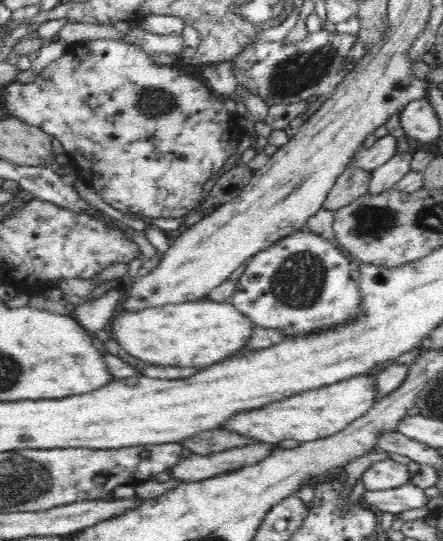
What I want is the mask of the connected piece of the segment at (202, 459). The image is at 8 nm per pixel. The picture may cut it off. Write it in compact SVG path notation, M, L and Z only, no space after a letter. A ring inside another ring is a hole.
M262 443L230 448L230 450L207 455L191 453L187 457L182 457L168 471L171 473L170 479L180 479L182 482L202 481L206 478L214 478L218 474L234 472L248 464L258 464L260 460L264 460L266 456L270 456L270 452L278 448L278 444Z

